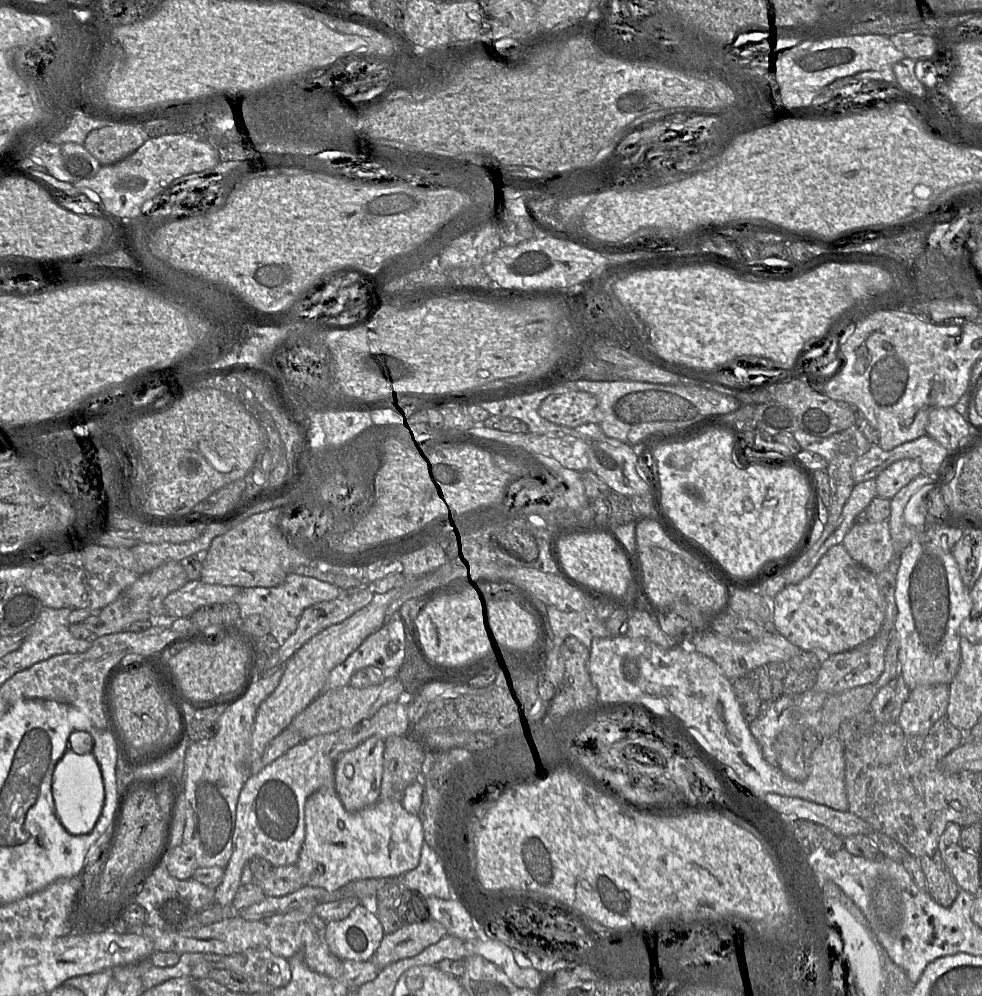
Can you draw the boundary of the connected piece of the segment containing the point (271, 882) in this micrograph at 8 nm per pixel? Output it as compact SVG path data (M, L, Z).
M253 857L245 866L241 883L256 883L266 896L282 896L304 887L295 865L274 866L262 857Z

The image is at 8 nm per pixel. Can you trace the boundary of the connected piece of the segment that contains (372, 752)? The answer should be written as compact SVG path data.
M370 737L355 749L343 753L335 763L335 789L344 806L349 812L358 812L375 804L381 796L383 776L384 740Z

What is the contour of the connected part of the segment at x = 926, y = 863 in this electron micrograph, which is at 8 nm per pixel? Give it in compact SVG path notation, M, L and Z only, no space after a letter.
M941 850L931 856L921 857L919 863L927 881L927 892L932 899L943 907L951 906L960 887L945 865Z

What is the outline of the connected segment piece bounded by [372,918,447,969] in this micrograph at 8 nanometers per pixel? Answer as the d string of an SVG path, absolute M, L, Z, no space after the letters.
M433 918L418 923L404 923L396 932L384 935L372 961L379 969L385 968L396 961L418 955L445 935L446 928Z

